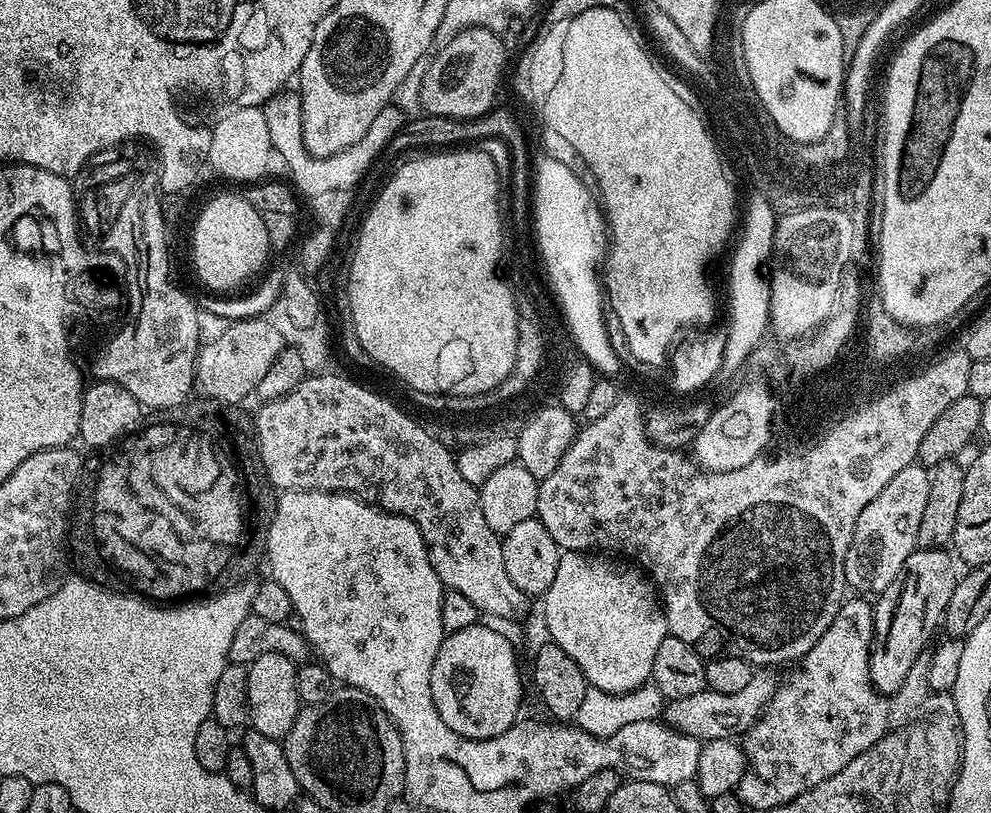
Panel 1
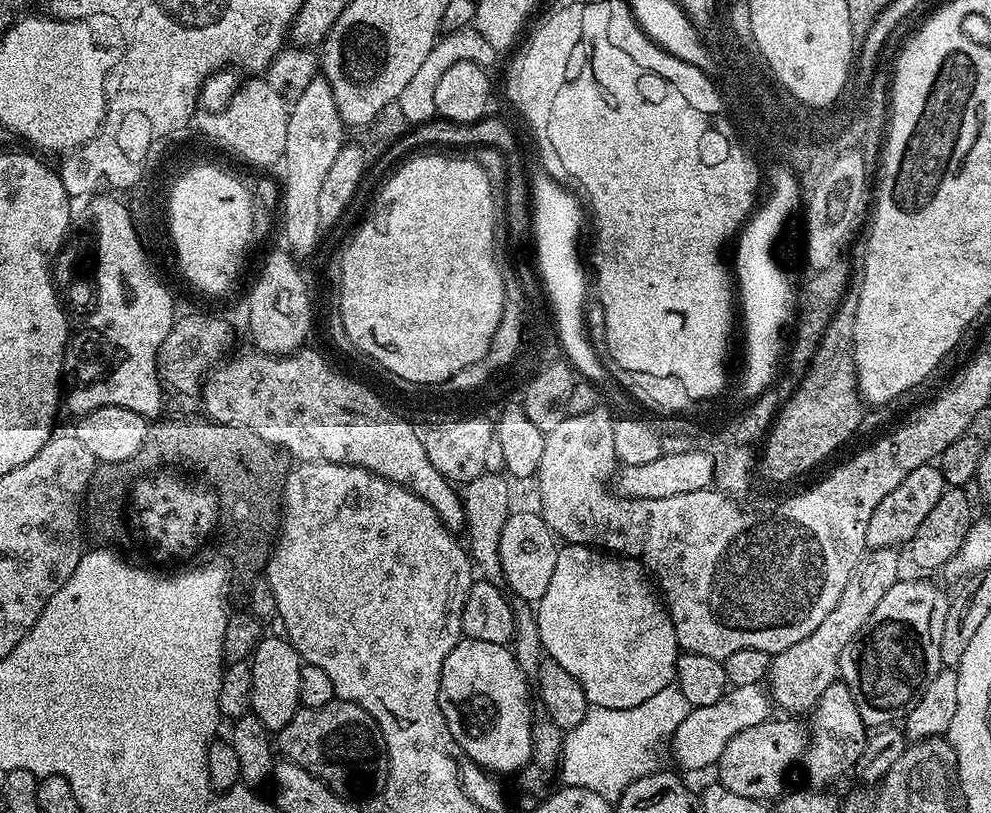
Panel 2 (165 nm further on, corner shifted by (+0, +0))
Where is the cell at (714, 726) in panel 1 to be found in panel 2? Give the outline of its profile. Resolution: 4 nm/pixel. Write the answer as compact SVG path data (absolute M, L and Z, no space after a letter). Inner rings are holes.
M895 548L871 549L860 559L854 574L850 574L850 582L846 590L842 590L838 606L834 606L834 610L826 614L822 626L818 626L814 634L806 634L802 642L794 642L794 646L786 646L786 650L773 655L772 665L766 677L766 687L773 705L779 711L780 708L784 711L781 713L811 713L822 698L822 694L826 694L828 687L837 683L842 650L846 650L846 646L850 646L850 642L869 627L874 606L878 606L886 590L890 590L890 586L894 586L897 580L901 579L899 555L901 556L901 553Z

